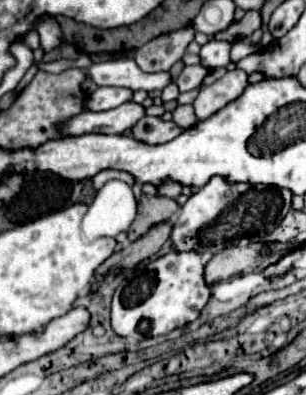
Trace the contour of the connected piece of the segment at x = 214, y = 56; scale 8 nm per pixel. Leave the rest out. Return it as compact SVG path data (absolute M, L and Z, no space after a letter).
M208 40L202 50L200 50L200 66L214 70L220 66L228 66L230 64L230 42L220 42L220 40Z

